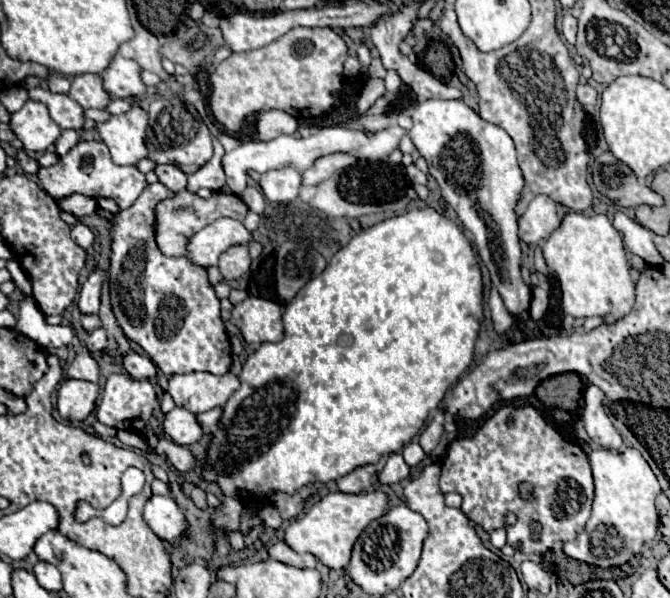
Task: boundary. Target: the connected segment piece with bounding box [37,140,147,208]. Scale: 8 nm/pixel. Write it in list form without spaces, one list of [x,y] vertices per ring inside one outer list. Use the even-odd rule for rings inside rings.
[[[89,140],[79,142],[73,150],[65,154],[65,158],[61,156],[61,160],[55,166],[39,168],[37,178],[43,190],[53,198],[65,198],[71,194],[83,194],[89,198],[113,198],[119,204],[119,208],[129,208],[147,186],[145,174],[139,172],[137,166],[117,166],[111,160],[109,148],[103,142]]]

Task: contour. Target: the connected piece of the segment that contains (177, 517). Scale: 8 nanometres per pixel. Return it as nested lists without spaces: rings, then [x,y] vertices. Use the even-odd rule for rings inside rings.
[[[151,496],[143,510],[145,524],[165,542],[179,546],[189,528],[185,514],[171,496]]]

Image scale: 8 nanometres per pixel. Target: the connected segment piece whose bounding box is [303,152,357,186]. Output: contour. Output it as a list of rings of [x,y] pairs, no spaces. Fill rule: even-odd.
[[[335,152],[335,154],[323,156],[323,158],[315,160],[315,164],[303,172],[303,184],[305,186],[319,184],[319,182],[327,180],[333,172],[337,172],[341,168],[349,168],[355,162],[357,162],[357,158],[353,154],[345,154],[345,152]]]

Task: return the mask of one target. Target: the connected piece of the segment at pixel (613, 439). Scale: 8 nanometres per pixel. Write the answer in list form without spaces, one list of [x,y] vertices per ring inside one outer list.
[[[589,386],[585,390],[585,406],[581,412],[581,420],[585,424],[585,430],[593,442],[597,442],[603,448],[619,448],[621,446],[621,436],[617,434],[615,426],[605,414],[605,404],[603,404],[603,392],[599,388]]]

